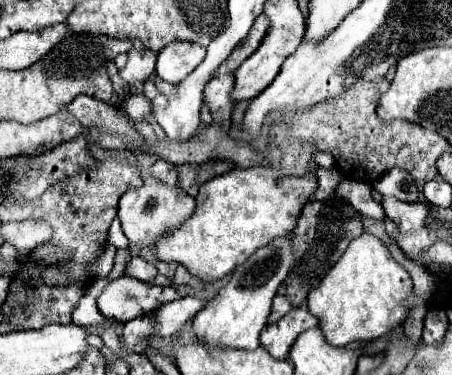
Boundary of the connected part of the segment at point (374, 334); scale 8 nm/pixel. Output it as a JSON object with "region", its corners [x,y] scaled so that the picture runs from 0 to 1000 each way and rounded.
{"region":[[[799,621],[715,749],[688,771],[679,813],[688,840],[706,851],[723,909],[759,925],[781,909],[834,904],[874,877],[892,851],[892,803],[909,765],[905,728],[869,691],[847,643],[821,621]]]}

